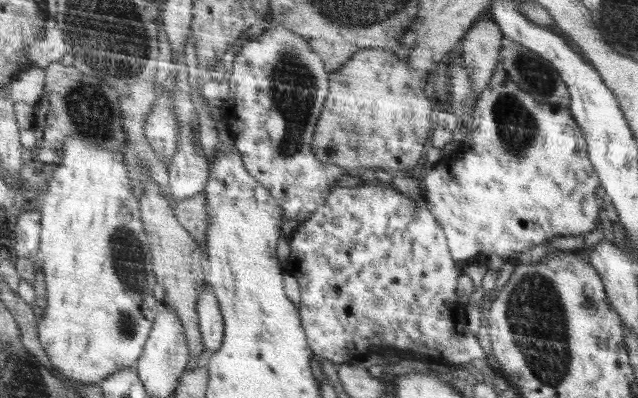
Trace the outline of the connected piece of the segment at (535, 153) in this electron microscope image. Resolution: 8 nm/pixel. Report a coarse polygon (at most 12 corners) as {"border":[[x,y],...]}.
{"border":[[502,65],[464,160],[422,181],[463,266],[583,234],[607,202],[568,108]]}

